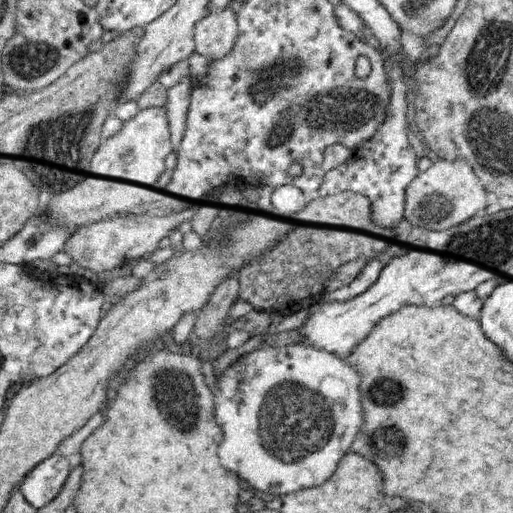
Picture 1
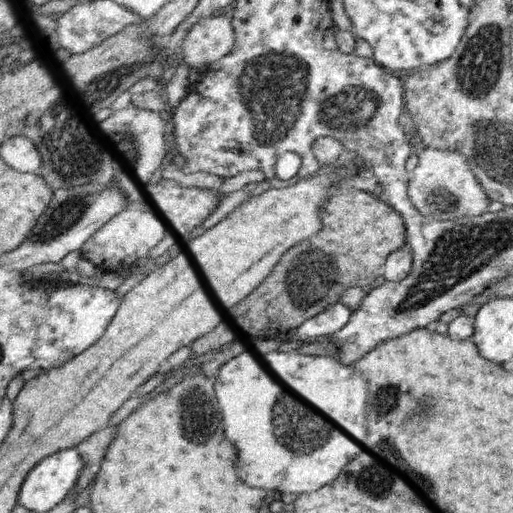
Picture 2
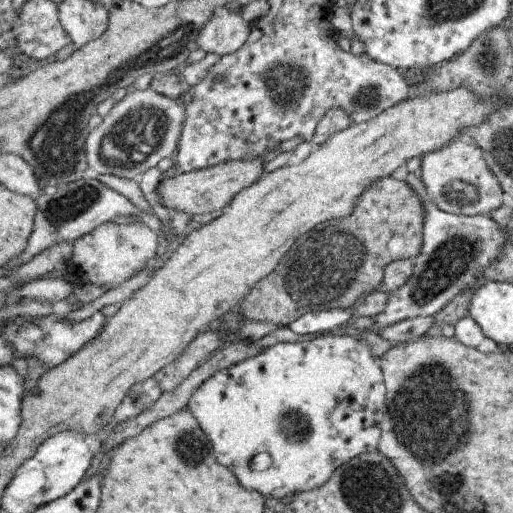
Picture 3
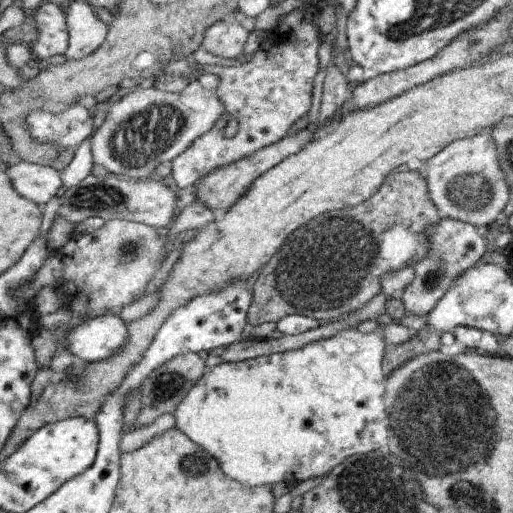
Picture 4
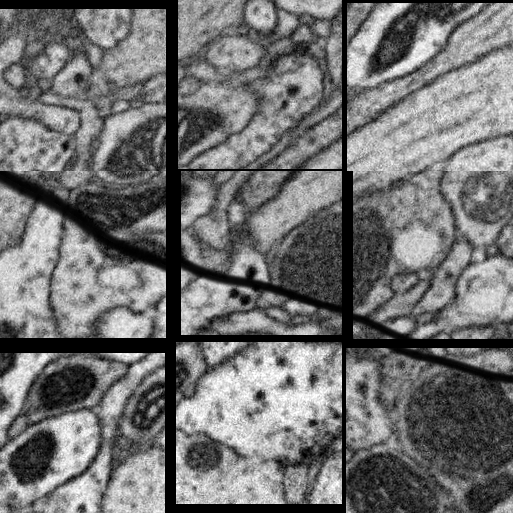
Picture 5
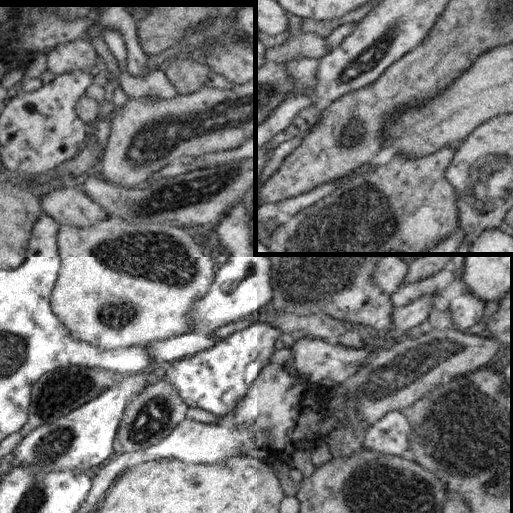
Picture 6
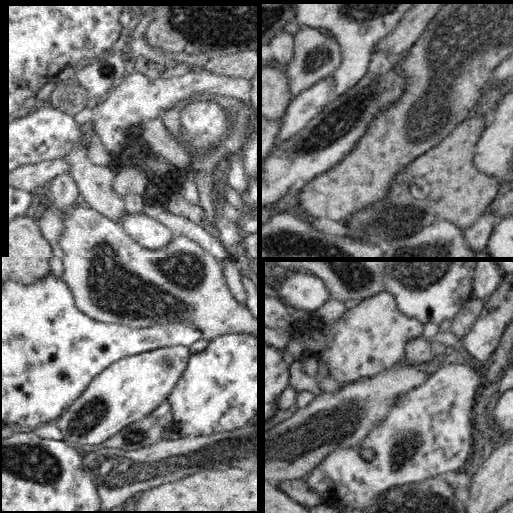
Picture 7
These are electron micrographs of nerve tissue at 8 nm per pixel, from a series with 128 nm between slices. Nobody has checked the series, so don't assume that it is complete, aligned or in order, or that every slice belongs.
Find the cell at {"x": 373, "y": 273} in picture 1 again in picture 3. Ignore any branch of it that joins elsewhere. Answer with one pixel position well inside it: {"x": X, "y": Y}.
{"x": 322, "y": 322}

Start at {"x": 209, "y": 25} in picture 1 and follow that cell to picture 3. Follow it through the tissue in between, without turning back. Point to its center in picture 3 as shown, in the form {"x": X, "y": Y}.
{"x": 223, "y": 36}

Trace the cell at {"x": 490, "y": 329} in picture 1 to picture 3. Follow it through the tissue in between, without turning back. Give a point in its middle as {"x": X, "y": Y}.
{"x": 502, "y": 309}

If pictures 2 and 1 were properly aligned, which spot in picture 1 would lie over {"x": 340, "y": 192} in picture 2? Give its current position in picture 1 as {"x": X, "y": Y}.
{"x": 349, "y": 194}

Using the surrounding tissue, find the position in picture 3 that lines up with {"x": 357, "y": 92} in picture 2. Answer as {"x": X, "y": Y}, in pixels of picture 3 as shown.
{"x": 366, "y": 84}

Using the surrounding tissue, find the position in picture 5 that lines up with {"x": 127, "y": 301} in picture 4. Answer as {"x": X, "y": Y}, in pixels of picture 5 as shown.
{"x": 128, "y": 281}

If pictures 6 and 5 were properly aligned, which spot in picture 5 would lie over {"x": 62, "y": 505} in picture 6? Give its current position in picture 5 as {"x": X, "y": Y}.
{"x": 57, "y": 509}

